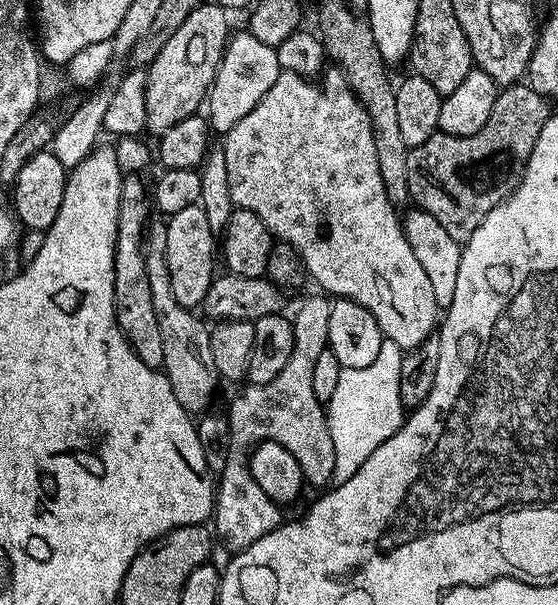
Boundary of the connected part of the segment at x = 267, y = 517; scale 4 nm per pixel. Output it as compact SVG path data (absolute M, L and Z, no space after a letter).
M316 294L307 296L298 305L297 312L291 315L294 348L287 365L284 365L277 377L266 384L245 385L229 403L229 460L215 483L215 510L211 516L212 530L220 546L222 543L229 553L255 545L259 537L271 533L283 522L282 508L259 489L249 472L247 456L257 444L278 442L283 445L305 473L311 473L316 467L329 469L333 466L333 446L327 411L311 389L311 372L315 370L315 360L329 345L327 324L331 321L330 300L324 294Z

